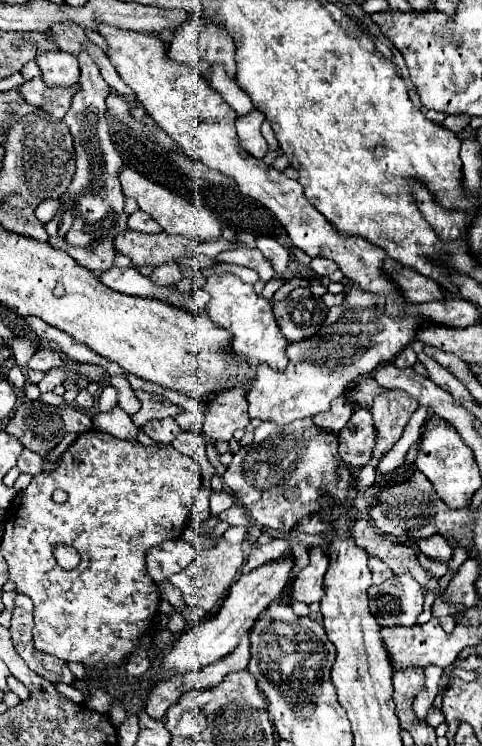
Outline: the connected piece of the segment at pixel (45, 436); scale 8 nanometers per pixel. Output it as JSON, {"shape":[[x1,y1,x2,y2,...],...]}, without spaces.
{"shape":[[40,400,22,402,6,426,10,436,16,436,24,444,24,448,38,452,40,456,48,456,50,450,54,450,66,434,70,432,82,434,82,432,88,432,90,428,92,428,92,420,82,410,74,406,50,406]]}

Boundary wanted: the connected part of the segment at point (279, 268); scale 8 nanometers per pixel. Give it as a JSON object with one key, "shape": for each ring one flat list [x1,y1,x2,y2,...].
{"shape":[[260,236,260,238,258,238,258,250,272,262,276,274,288,274,290,252,288,252,282,244,278,244,274,238]]}

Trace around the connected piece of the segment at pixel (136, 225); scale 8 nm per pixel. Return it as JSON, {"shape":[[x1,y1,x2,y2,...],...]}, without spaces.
{"shape":[[136,210,130,218,128,218,128,228,130,230,136,230,136,232,152,232,152,234,156,234,156,232,162,232,162,228,146,214,146,212,142,212,142,210]]}

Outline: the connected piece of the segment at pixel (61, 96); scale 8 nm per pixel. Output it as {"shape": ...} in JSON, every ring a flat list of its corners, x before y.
{"shape":[[38,78,22,86,22,94,30,104,40,106,50,114,56,114,56,118,64,118,64,114,70,108,70,100,78,90,78,84,74,84,74,88,48,88,48,84,44,84]]}

